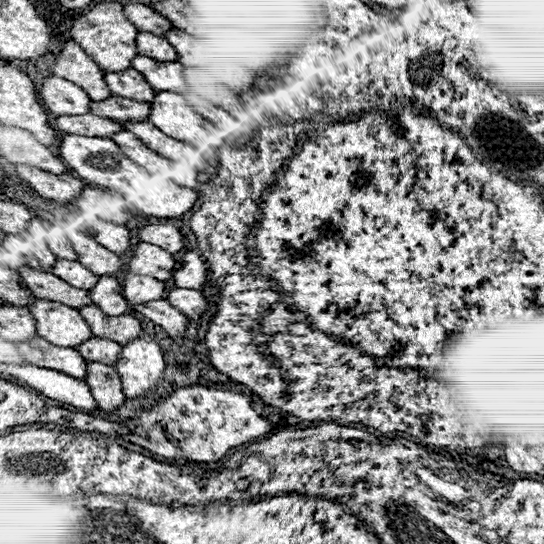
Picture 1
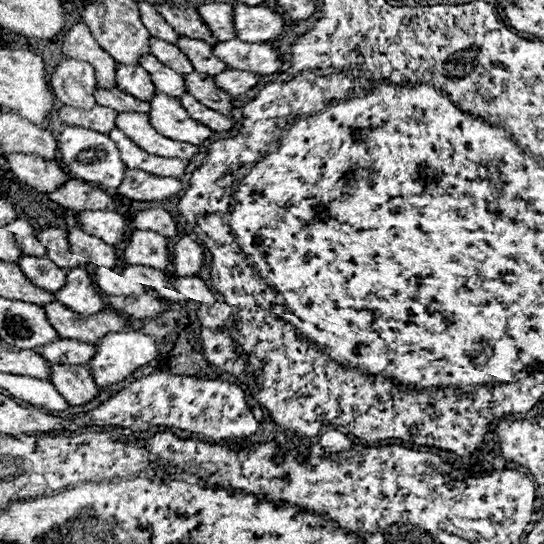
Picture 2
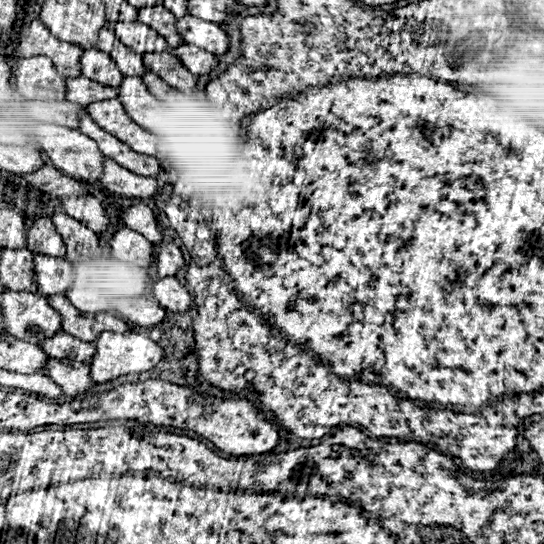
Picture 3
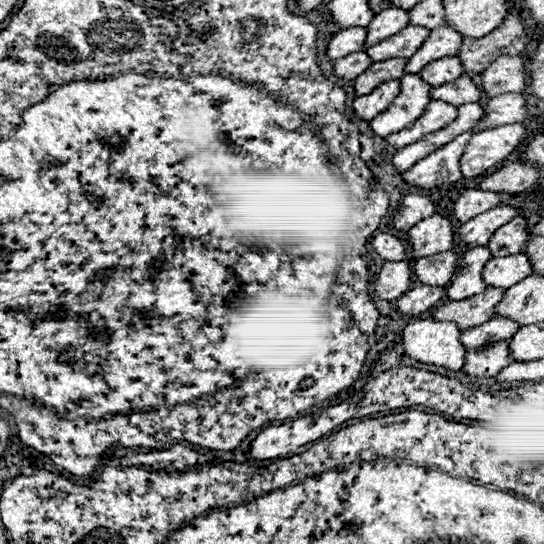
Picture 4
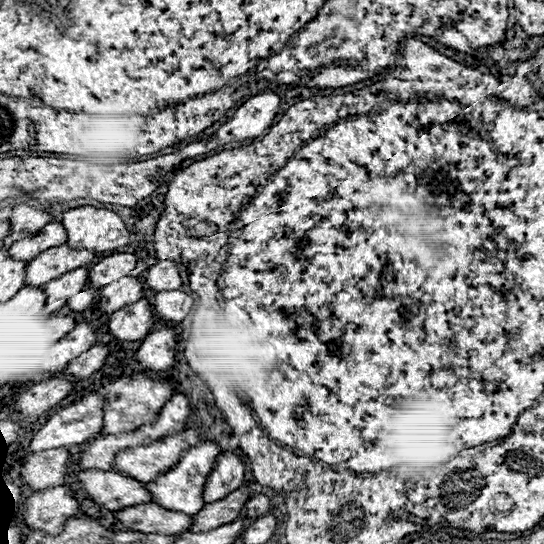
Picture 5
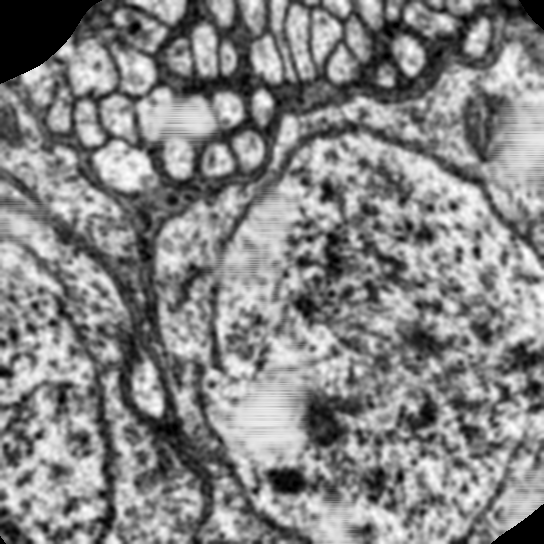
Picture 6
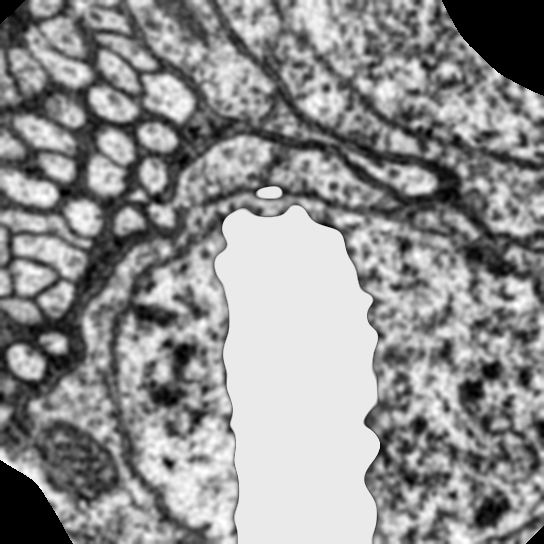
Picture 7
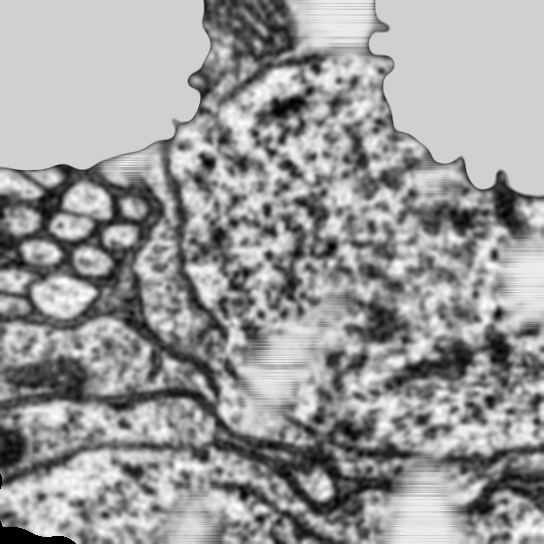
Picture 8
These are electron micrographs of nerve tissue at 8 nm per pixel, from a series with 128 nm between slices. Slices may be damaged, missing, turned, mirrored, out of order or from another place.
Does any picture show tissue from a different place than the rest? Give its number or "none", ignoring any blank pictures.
none

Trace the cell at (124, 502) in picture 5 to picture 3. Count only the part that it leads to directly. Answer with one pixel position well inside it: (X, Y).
(80, 90)

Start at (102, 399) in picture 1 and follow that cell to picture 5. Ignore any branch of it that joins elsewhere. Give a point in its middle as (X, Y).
(25, 220)

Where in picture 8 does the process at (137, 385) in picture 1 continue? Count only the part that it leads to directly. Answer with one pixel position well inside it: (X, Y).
(64, 297)

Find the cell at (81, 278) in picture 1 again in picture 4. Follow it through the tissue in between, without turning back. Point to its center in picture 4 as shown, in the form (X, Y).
(502, 273)

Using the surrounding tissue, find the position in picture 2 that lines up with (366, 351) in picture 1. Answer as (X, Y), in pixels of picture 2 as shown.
(339, 339)

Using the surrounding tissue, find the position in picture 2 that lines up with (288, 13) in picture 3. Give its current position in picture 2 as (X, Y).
(321, 10)

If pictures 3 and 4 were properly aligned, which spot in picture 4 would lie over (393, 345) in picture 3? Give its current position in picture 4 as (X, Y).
(140, 350)

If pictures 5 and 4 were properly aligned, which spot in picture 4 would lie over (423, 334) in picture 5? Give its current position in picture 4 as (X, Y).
(140, 193)

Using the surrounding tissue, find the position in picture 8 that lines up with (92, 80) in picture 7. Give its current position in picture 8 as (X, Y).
(21, 261)

